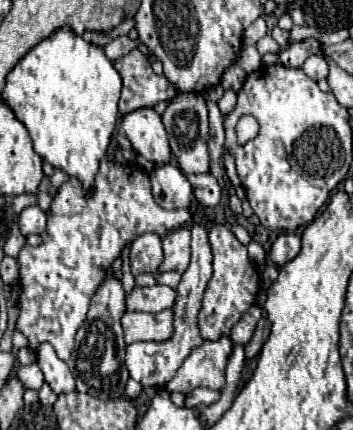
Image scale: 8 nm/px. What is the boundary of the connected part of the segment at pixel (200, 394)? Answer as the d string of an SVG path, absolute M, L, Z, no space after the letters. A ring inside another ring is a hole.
M197 388L185 395L185 406L196 407L203 412L211 404L219 401L221 392L217 392L208 388Z

